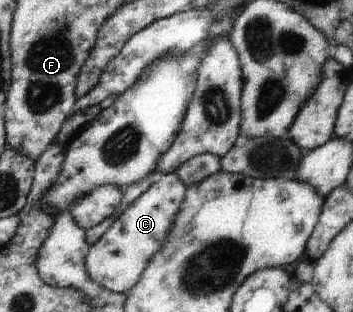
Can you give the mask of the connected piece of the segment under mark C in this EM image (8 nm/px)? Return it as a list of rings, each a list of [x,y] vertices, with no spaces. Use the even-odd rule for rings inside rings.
[[[175,174],[162,175],[135,202],[115,219],[107,232],[89,247],[86,269],[89,278],[100,287],[126,294],[141,278],[151,257],[162,248],[185,198],[186,186]]]

